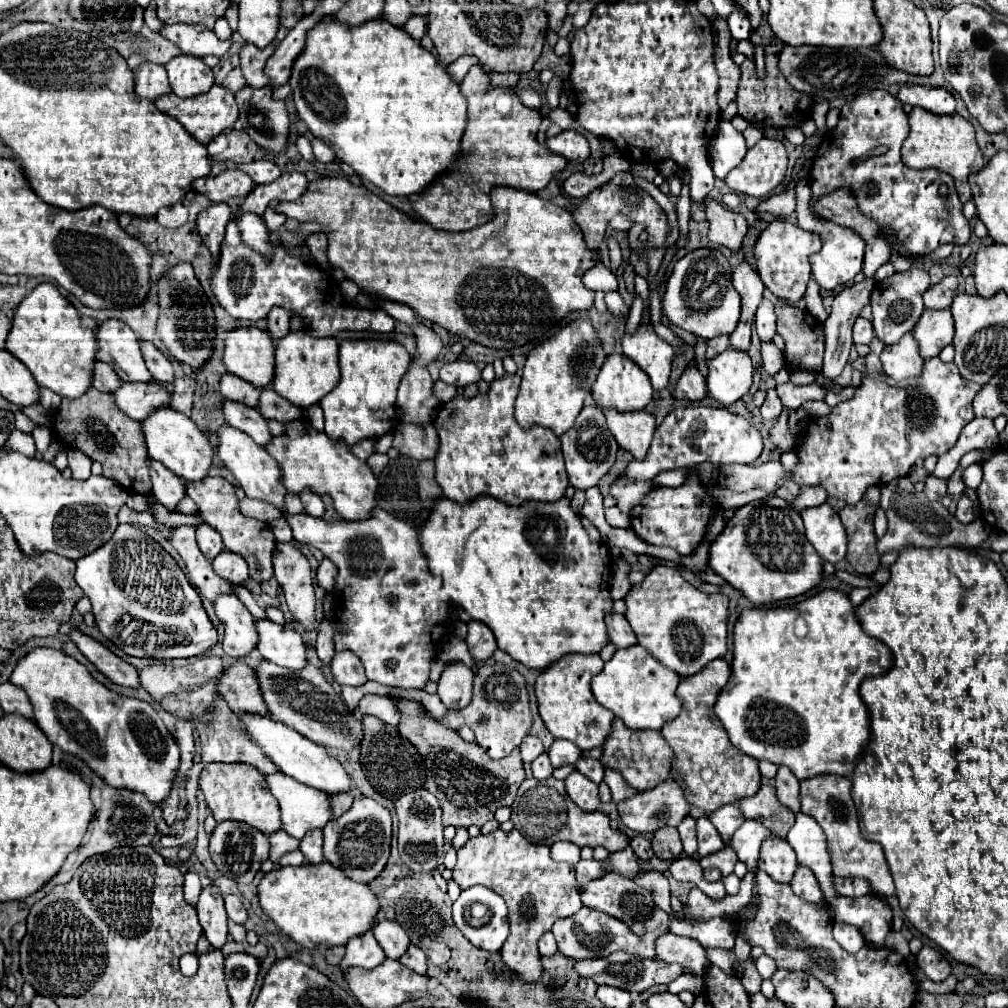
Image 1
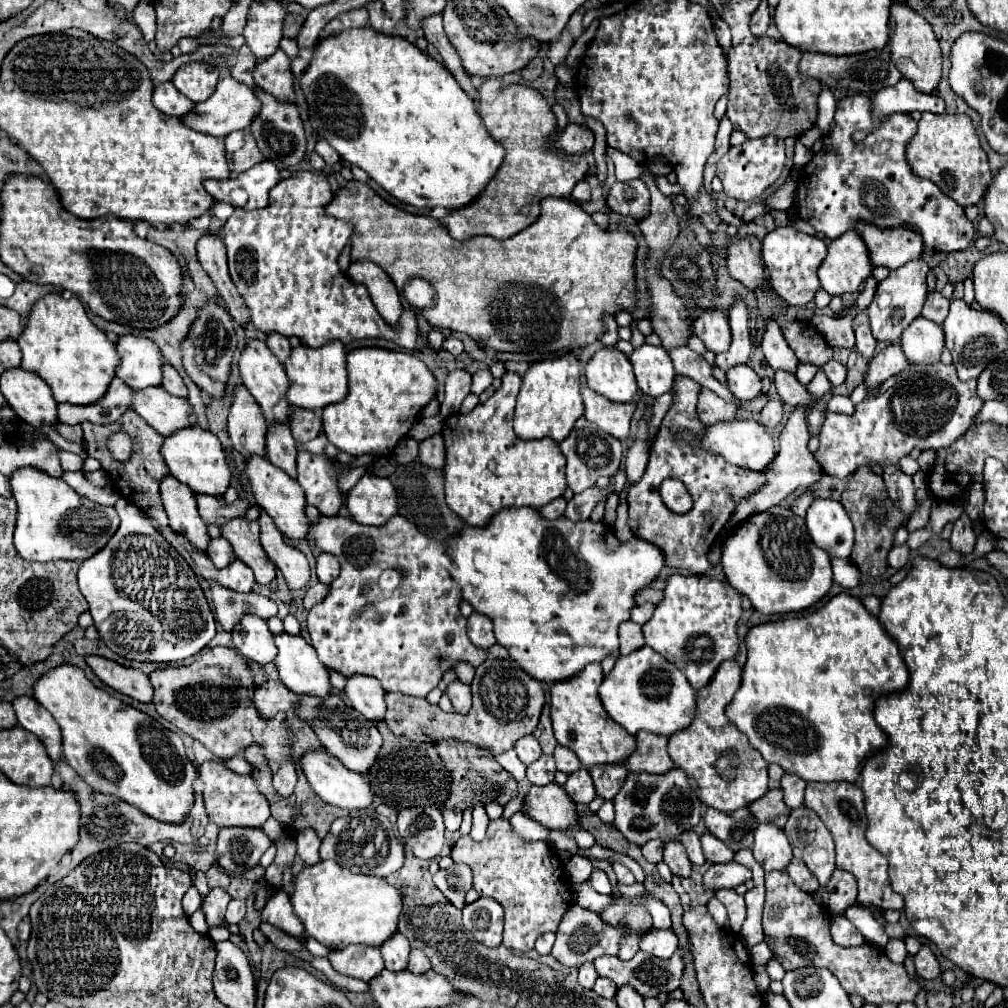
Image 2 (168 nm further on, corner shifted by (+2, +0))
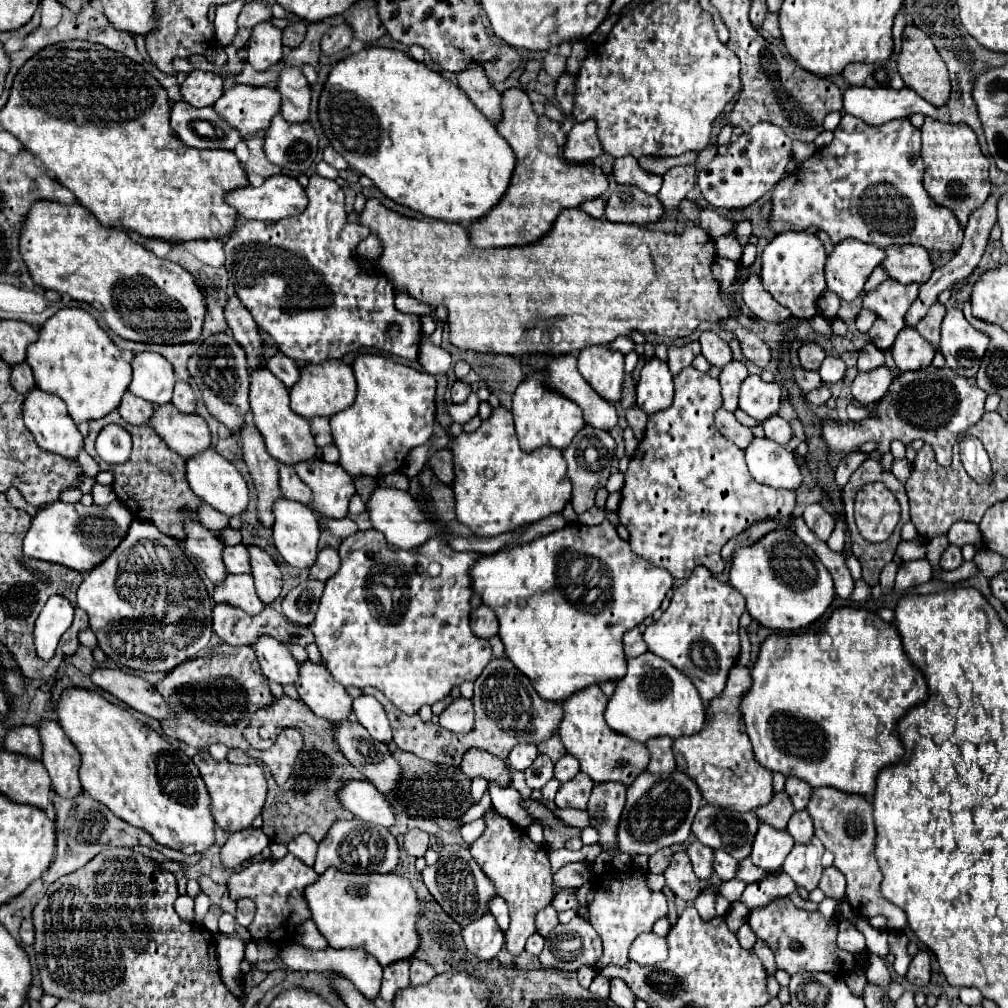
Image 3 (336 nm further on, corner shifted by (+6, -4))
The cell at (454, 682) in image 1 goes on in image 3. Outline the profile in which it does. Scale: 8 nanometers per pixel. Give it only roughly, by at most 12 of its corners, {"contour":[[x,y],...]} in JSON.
{"contour":[[456,699],[440,715],[440,727],[468,733],[474,727],[474,707]]}

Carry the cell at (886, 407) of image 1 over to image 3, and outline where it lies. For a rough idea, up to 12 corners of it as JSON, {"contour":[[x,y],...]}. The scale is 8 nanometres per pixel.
{"contour":[[900,373],[876,417],[822,421],[832,451],[922,439],[942,467],[984,415],[974,377]]}

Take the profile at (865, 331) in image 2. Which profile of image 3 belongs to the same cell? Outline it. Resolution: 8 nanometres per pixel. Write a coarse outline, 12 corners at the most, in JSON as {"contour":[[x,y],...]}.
{"contour":[[874,343],[860,351],[860,373],[884,365],[884,353]]}

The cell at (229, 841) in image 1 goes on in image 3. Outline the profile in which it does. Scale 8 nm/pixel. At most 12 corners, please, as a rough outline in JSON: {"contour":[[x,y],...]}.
{"contour":[[242,829],[222,847],[222,865],[236,869],[270,845],[262,829]]}

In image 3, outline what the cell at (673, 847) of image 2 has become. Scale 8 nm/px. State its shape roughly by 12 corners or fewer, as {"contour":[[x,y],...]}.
{"contour":[[678,851],[666,869],[666,885],[684,901],[702,891],[686,851]]}

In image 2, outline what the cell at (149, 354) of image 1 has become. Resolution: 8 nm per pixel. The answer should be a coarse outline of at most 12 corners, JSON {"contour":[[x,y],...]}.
{"contour":[[168,363],[162,365],[162,389],[186,397],[182,377]]}

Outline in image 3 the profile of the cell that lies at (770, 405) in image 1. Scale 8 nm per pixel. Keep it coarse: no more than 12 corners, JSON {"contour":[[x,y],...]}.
{"contour":[[774,415],[762,423],[766,437],[786,445],[790,423]]}

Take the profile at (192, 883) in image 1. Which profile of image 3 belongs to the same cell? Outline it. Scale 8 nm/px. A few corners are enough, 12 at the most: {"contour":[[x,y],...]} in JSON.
{"contour":[[180,895],[174,911],[184,921],[194,921],[194,899]]}

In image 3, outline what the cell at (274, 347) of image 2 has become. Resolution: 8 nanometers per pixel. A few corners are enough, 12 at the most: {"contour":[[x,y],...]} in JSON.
{"contour":[[284,353],[266,365],[288,389],[300,379],[296,361]]}

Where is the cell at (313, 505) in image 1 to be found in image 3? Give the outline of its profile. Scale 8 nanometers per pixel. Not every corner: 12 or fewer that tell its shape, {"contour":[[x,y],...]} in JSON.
{"contour":[[312,457],[294,465],[316,511],[344,519],[356,493],[338,465]]}

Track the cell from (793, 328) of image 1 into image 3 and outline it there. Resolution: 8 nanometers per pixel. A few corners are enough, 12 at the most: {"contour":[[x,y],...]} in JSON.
{"contour":[[804,343],[800,365],[816,371],[826,353],[818,343]]}

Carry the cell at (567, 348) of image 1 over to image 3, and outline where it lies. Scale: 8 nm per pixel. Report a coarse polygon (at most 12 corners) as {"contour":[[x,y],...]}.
{"contour":[[526,375],[512,397],[522,451],[566,449],[584,427],[576,403]]}

